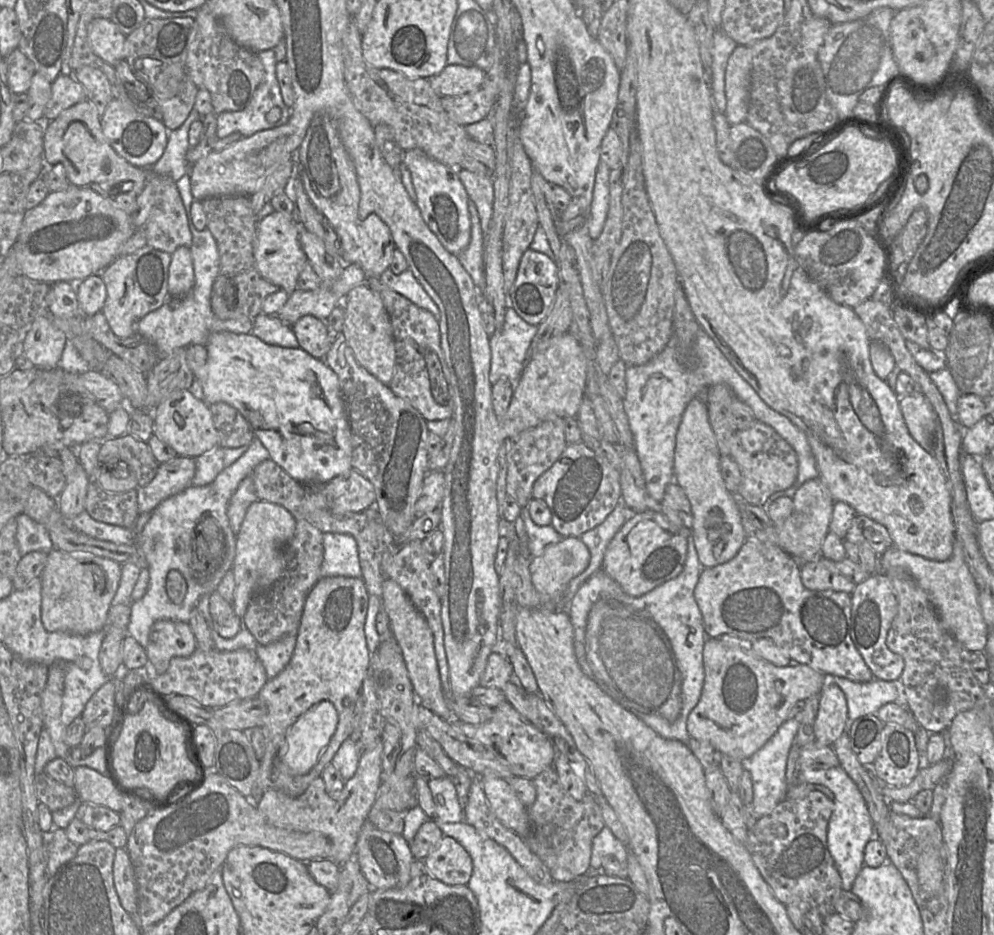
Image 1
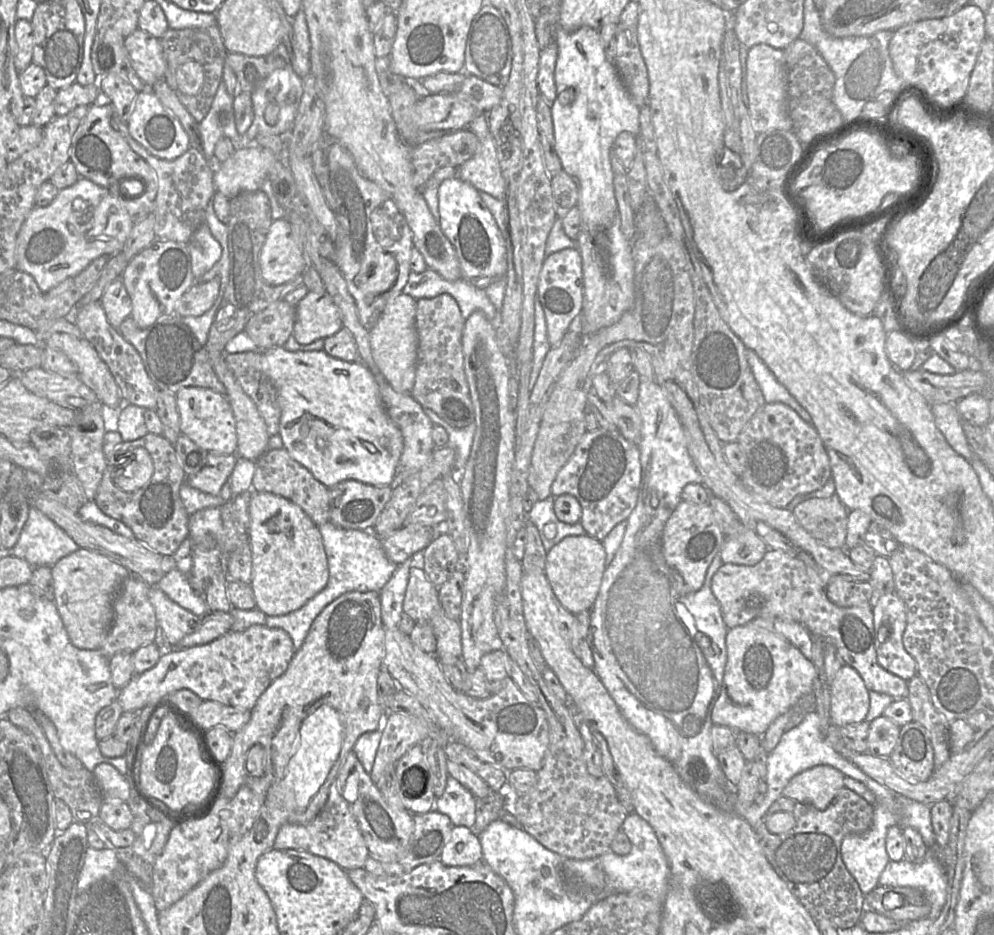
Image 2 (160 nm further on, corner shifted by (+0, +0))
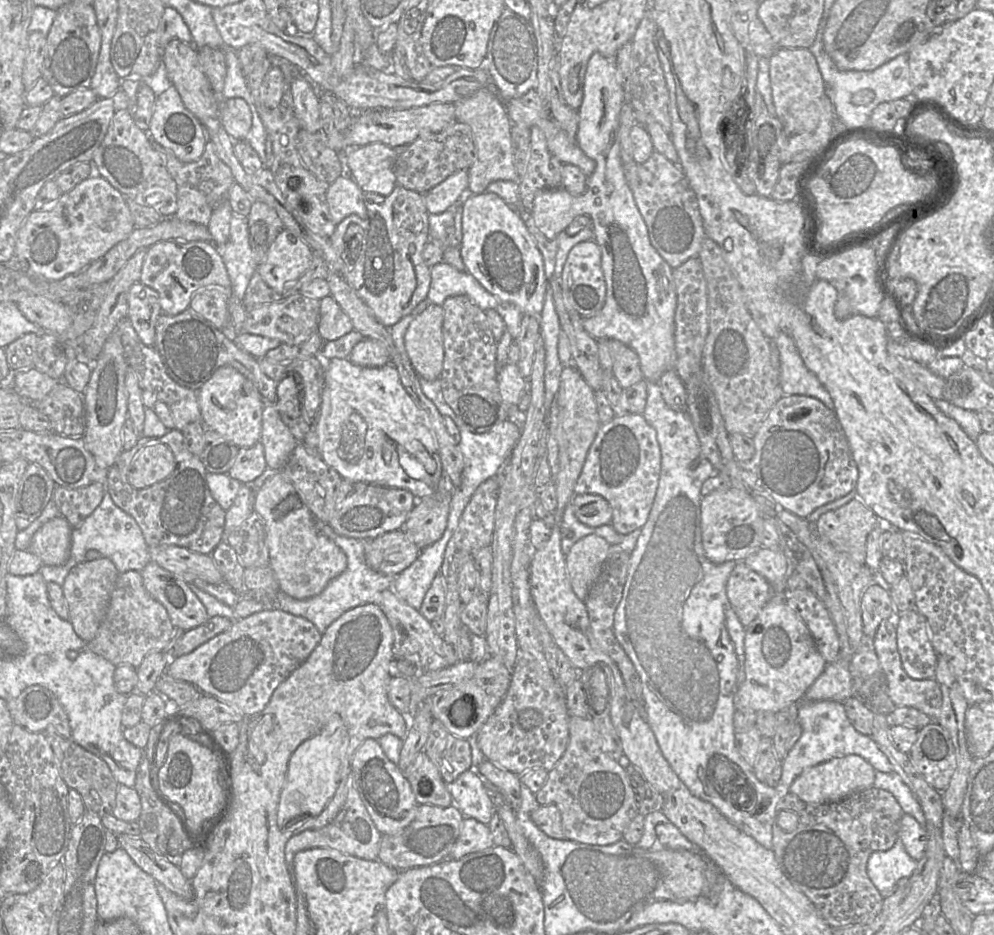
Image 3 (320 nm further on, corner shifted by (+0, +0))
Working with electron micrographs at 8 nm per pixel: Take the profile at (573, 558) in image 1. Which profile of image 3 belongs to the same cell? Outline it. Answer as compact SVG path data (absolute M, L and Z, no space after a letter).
M590 534L577 541L565 556L566 569L575 595L585 602L599 578L610 544L602 537Z

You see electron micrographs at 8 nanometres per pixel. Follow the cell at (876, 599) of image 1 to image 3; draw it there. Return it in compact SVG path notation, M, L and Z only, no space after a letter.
M898 612L896 616L898 651L907 675L913 679L934 679L938 655L927 632L927 622L919 612Z

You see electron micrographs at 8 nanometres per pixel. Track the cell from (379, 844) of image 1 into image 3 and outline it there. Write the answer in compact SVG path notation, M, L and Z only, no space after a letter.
M375 739L365 740L356 750L352 760L352 787L356 787L377 830L384 835L396 835L416 817L416 802L405 774L391 762Z

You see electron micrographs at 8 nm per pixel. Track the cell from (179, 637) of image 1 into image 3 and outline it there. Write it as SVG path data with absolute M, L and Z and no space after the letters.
M149 561L140 574L147 592L165 607L179 632L199 627L209 619L205 606L188 583L153 561Z

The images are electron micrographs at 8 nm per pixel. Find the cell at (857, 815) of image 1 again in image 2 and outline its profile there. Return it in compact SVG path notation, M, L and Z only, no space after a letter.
M837 766L831 767L842 772L846 778L851 778L863 783L874 796L874 816L869 831L862 835L848 835L843 839L841 844L842 860L849 873L857 881L861 891L866 895L879 886L879 877L885 867L891 862L886 850L886 837L888 831L892 827L899 825L900 821L892 811L882 806L880 803L890 803L895 793L870 777L868 777L868 780L862 781L856 776L843 771Z

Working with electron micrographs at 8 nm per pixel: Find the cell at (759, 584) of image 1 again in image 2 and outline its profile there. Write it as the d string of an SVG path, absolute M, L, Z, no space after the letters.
M769 548L763 559L756 565L723 564L713 575L711 591L719 602L723 621L728 629L757 619L797 622L804 626L814 638L831 641L844 664L851 666L859 673L869 691L887 694L894 699L907 697L908 681L887 671L877 661L872 605L837 606L827 597L826 585L818 574L794 555Z

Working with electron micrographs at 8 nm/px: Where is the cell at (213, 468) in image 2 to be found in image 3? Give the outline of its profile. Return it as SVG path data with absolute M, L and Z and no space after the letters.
M259 442L248 448L241 448L235 463L227 474L242 484L252 483L267 470L264 447Z

